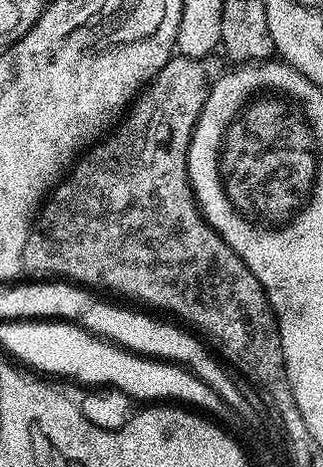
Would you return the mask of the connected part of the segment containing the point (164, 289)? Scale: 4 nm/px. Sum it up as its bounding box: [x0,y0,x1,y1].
[21,57,305,428]

